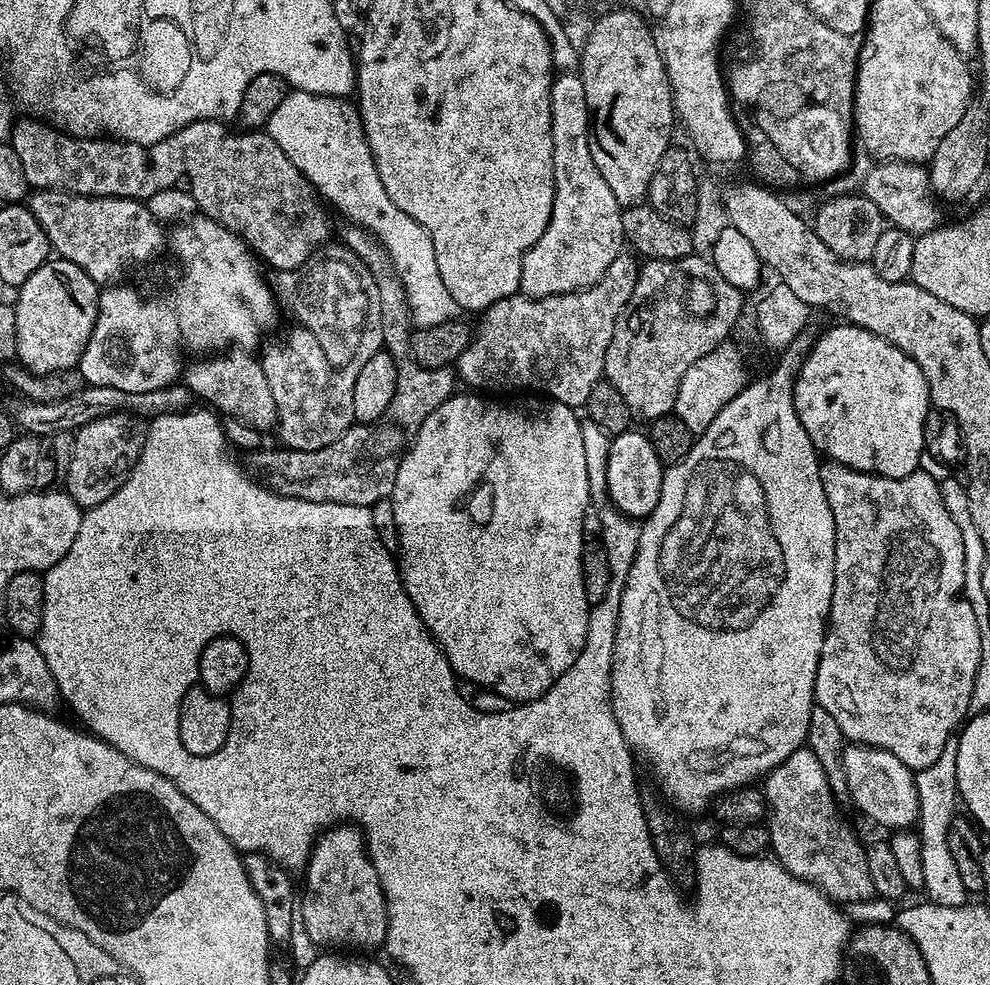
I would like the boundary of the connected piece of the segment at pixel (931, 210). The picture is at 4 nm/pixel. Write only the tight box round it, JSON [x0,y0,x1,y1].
[863,160,941,237]

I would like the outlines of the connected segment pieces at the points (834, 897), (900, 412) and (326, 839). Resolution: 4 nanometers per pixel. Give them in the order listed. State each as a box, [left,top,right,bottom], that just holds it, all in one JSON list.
[[762,746,874,905],[792,322,930,480],[298,822,388,950]]

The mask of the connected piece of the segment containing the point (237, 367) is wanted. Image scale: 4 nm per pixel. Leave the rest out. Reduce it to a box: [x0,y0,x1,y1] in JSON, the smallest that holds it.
[186,350,276,430]

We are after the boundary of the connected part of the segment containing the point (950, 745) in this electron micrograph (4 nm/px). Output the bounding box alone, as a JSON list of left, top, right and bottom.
[914,735,968,906]

